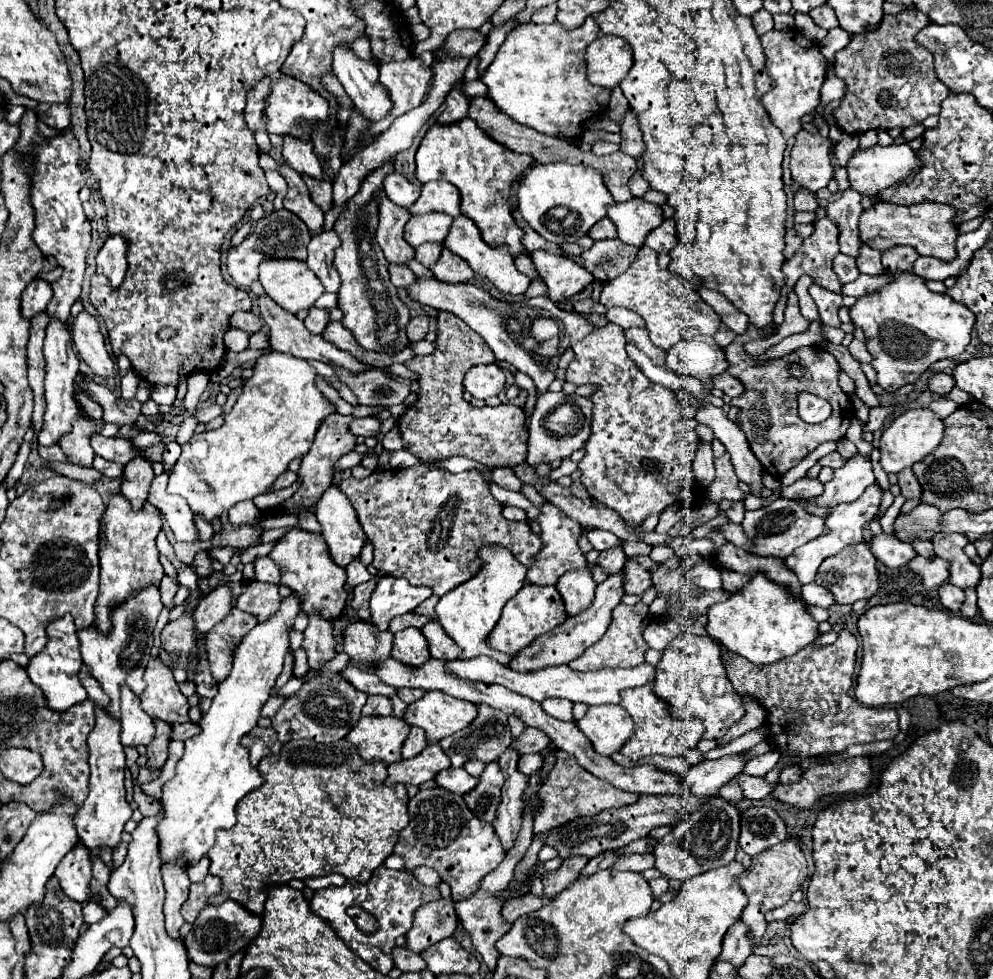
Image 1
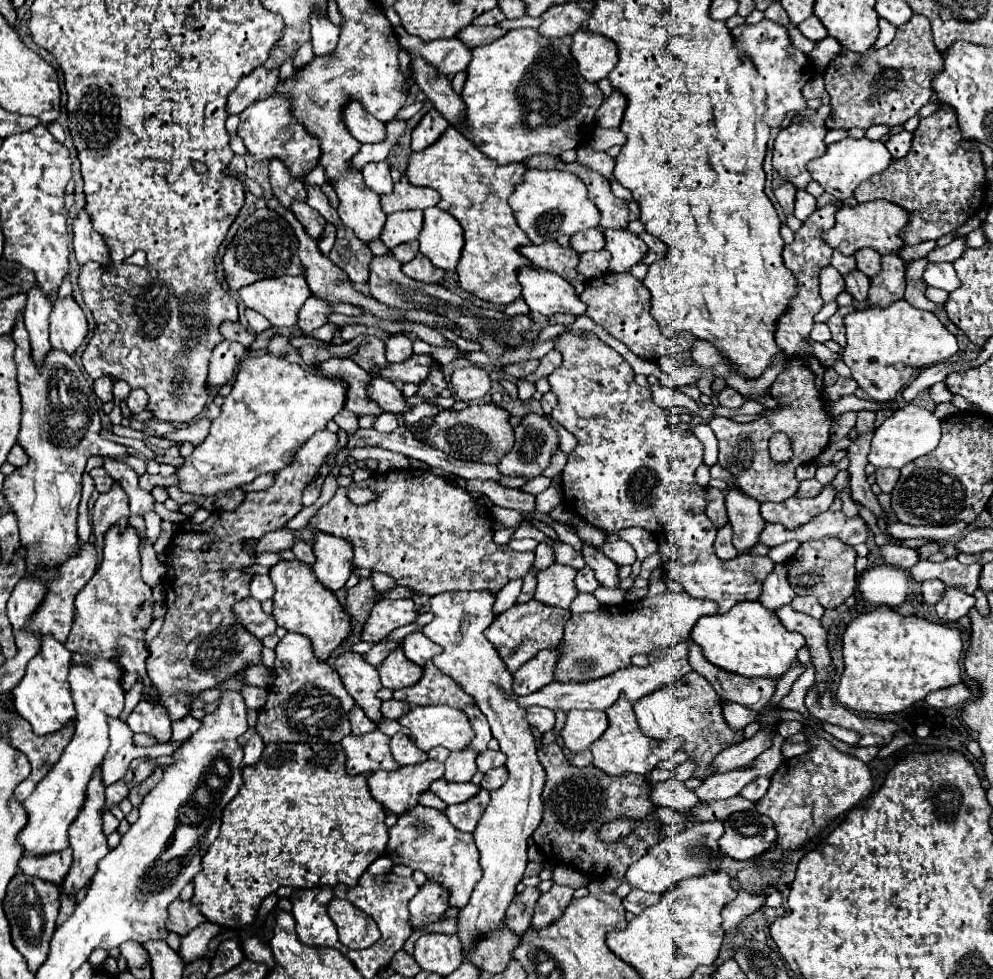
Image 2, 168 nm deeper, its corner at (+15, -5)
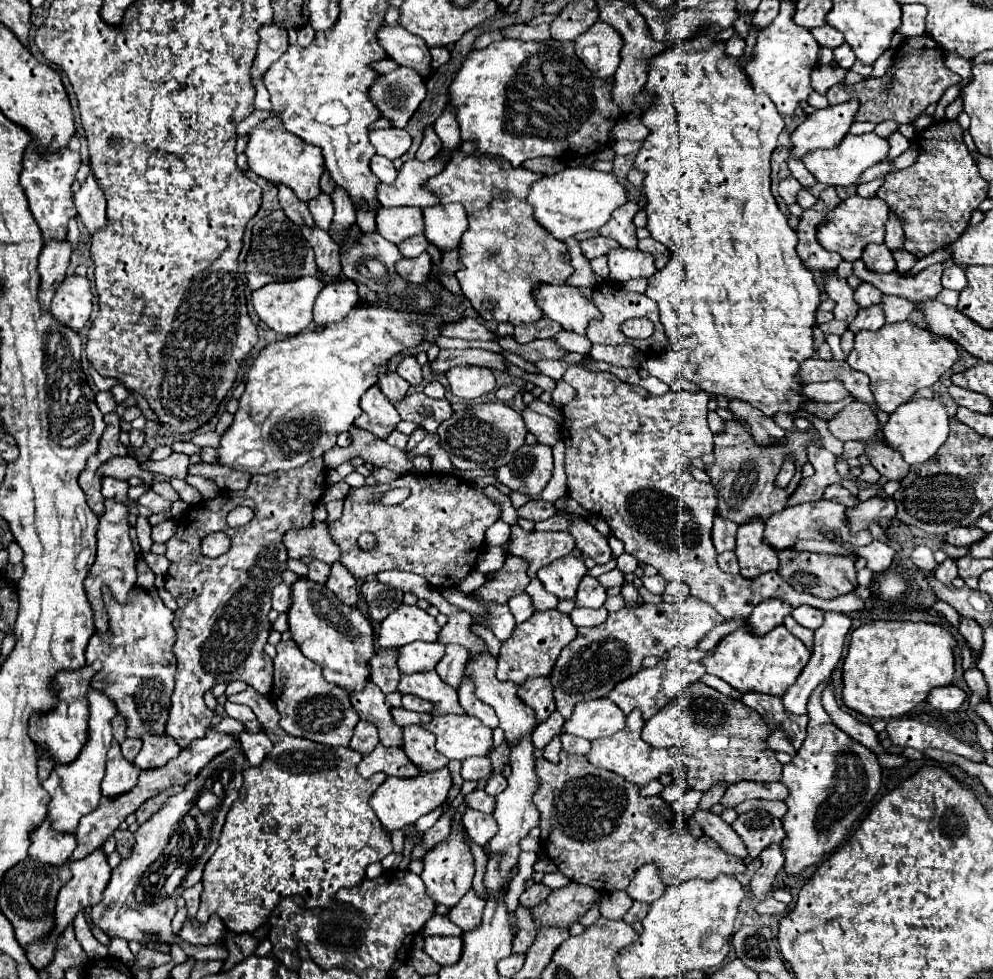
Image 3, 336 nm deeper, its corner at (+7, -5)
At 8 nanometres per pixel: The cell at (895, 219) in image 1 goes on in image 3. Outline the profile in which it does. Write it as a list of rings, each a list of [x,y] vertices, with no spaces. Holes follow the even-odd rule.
[[[850,195],[844,201],[836,205],[824,219],[824,223],[816,231],[818,243],[826,251],[836,251],[844,261],[856,261],[860,259],[864,247],[868,243],[882,243],[884,241],[884,225],[888,221],[888,205],[880,197],[860,197],[860,195]],[[870,229],[870,233],[868,233]]]

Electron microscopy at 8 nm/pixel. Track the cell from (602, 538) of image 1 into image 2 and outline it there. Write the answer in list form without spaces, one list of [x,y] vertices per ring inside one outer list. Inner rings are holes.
[[[626,541],[604,543],[604,545],[596,547],[596,549],[600,549],[600,553],[604,553],[606,557],[610,557],[616,565],[632,565],[636,561],[636,551]]]

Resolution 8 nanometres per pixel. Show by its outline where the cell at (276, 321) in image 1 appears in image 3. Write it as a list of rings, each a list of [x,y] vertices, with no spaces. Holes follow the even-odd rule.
[[[374,385],[374,389],[368,389],[360,401],[362,415],[354,421],[358,429],[370,431],[378,439],[386,439],[396,425],[400,423],[400,415],[392,403],[388,403],[386,395],[382,395],[380,387]]]

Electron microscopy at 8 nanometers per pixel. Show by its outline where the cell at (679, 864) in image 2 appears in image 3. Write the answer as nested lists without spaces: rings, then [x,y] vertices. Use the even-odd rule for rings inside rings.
[[[644,865],[636,873],[636,877],[630,881],[630,885],[626,887],[626,893],[632,901],[652,903],[664,893],[664,889],[666,889],[666,885],[662,883],[656,865]]]

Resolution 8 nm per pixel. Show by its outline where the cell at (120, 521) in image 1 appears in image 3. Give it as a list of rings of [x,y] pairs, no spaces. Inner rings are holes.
[[[138,559],[138,581],[128,595],[128,603],[120,605],[112,601],[108,589],[104,589],[104,603],[110,615],[110,633],[92,635],[86,649],[86,665],[92,665],[96,659],[104,663],[92,687],[116,701],[118,713],[126,721],[126,737],[142,739],[144,733],[160,735],[166,727],[176,673],[176,659],[172,653],[176,637],[172,629],[174,613],[162,603],[154,587],[154,573],[142,559]]]

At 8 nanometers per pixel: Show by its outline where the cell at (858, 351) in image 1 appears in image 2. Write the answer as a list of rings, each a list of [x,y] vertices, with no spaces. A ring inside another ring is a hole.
[[[854,305],[838,307],[838,311],[826,321],[826,325],[828,325],[830,331],[832,331],[832,339],[834,339],[842,349],[846,349],[846,337],[844,337],[844,323],[842,323],[842,317],[848,315],[850,311],[854,311]]]

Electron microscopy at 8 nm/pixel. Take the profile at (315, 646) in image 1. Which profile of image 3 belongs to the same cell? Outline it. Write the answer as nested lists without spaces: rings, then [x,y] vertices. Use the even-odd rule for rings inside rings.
[[[292,639],[280,641],[276,645],[276,651],[278,653],[272,659],[274,683],[272,683],[270,699],[274,701],[276,709],[282,715],[280,727],[294,737],[304,737],[330,747],[338,747],[338,745],[346,747],[352,739],[352,731],[356,723],[360,721],[358,713],[350,703],[348,693],[342,687],[328,683],[322,677],[322,667],[306,659]]]

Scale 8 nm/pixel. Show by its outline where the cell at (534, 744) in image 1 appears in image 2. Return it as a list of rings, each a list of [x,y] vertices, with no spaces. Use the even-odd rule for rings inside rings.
[[[488,749],[486,753],[482,753],[476,759],[476,765],[478,765],[478,771],[484,771],[484,773],[490,771],[490,769],[494,769],[494,767],[502,767],[504,765],[504,753]]]

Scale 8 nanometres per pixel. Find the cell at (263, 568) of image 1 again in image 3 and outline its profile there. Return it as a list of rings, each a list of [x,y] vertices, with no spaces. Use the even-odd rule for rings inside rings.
[[[280,583],[272,591],[272,609],[278,613],[288,613],[290,605],[292,605],[292,587],[286,583]]]

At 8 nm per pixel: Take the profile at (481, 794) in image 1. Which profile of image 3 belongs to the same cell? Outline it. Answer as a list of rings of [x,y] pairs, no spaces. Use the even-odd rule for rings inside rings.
[[[466,809],[464,811],[464,827],[466,827],[466,833],[470,835],[470,839],[480,845],[482,849],[488,847],[490,839],[496,835],[498,831],[498,825],[494,821],[494,817],[490,813],[480,813],[480,811],[474,811],[474,809]]]

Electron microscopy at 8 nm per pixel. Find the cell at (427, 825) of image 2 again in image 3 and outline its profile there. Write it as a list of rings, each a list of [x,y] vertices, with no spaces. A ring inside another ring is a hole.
[[[470,889],[464,895],[464,903],[458,903],[450,911],[450,921],[462,929],[462,933],[468,933],[468,929],[476,929],[480,925],[480,913],[484,911],[484,901],[476,895],[474,889]]]

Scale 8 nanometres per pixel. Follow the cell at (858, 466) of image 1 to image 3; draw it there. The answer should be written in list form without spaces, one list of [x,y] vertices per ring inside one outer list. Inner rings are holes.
[[[826,499],[786,507],[780,513],[774,513],[766,521],[764,543],[772,545],[772,549],[776,549],[776,551],[792,549],[802,539],[834,539],[834,537],[840,537],[842,541],[846,541],[850,545],[868,545],[868,543],[872,543],[872,535],[868,533],[868,529],[858,531],[856,535],[852,535],[846,521],[848,521],[846,519],[846,507],[840,505],[840,503],[834,503],[834,501],[826,501]]]

